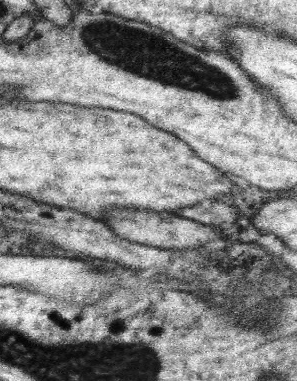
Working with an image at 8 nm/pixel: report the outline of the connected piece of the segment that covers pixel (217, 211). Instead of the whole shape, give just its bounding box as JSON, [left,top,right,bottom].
[174,200,238,227]

